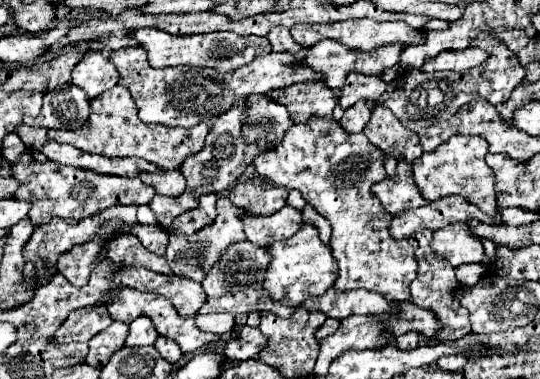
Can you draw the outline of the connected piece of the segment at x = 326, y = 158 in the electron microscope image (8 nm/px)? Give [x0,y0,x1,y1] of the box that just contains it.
[254,115,416,301]

